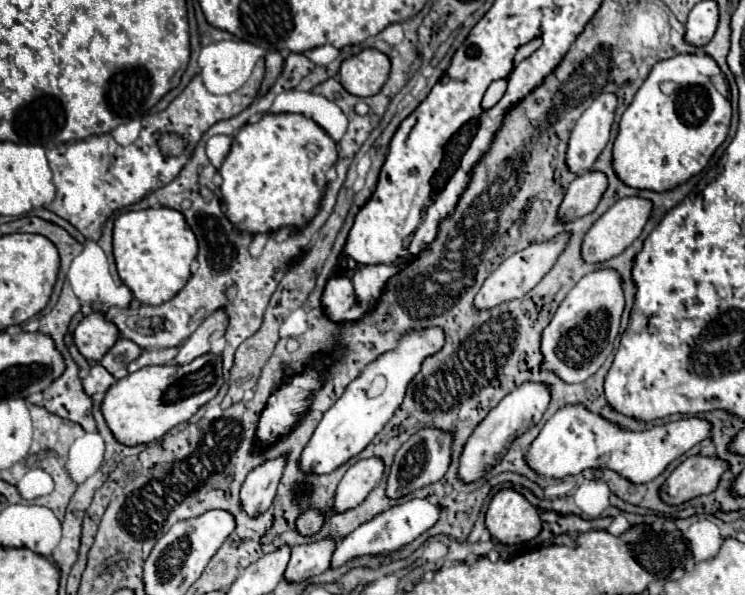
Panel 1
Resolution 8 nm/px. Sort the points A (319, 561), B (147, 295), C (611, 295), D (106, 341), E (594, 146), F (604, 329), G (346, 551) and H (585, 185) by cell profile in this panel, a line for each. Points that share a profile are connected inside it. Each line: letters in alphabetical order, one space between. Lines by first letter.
A
B
C F
D
E
G
H

